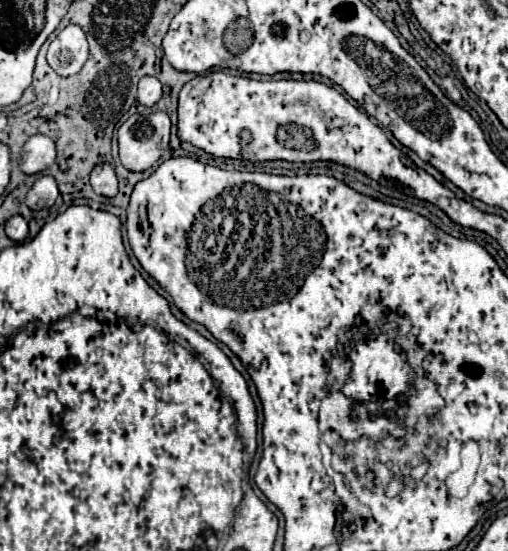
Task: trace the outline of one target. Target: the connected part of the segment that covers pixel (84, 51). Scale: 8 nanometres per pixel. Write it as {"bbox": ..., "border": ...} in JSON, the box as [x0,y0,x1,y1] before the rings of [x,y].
{"bbox":[48,25,88,75],"border":[[[80,25],[62,29],[48,47],[48,63],[58,75],[76,75],[88,59],[88,41]]]}

